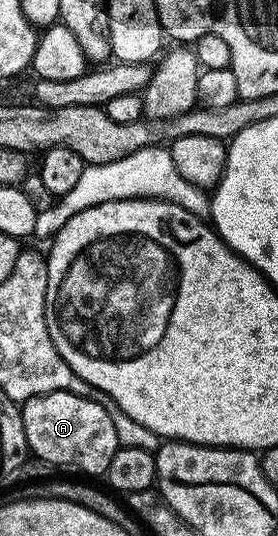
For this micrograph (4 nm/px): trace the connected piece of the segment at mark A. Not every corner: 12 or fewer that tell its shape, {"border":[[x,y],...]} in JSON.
{"border":[[21,401],[26,448],[105,477],[120,445],[100,402]]}

